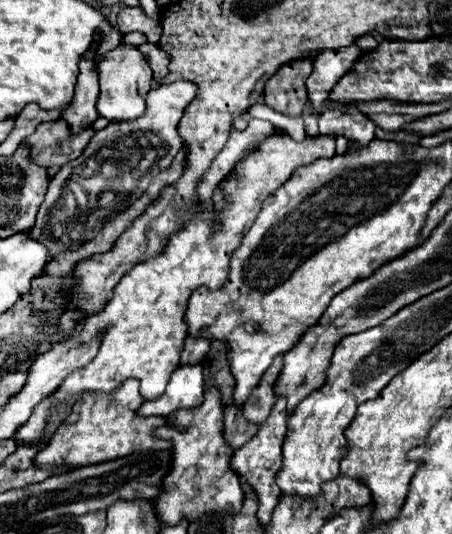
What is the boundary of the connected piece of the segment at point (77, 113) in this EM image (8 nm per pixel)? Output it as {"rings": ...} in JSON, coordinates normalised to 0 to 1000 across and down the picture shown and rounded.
{"rings":[[[206,82],[201,94],[184,101],[184,109],[175,116],[179,135],[170,146],[162,191],[153,195],[153,202],[135,217],[157,236],[162,251],[188,243],[192,236],[201,236],[219,221],[219,210],[210,202],[215,180],[219,180],[219,150],[215,150],[215,124],[210,124],[215,94],[210,90],[215,86]]]}

